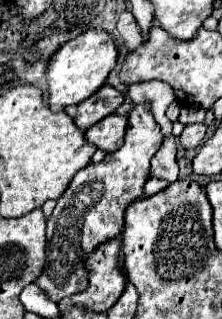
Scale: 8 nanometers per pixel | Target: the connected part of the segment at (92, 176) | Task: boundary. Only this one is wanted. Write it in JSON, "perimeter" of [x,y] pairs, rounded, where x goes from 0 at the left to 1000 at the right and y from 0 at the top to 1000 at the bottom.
{"perimeter":[[[617,323],[572,361],[572,411],[563,411],[554,455],[518,480],[473,486],[473,498],[455,511],[410,511],[410,517],[374,524],[329,555],[302,599],[257,624],[239,674],[212,687],[212,824],[203,824],[194,856],[158,875],[158,887],[176,900],[194,900],[194,912],[239,944],[275,944],[284,931],[356,918],[392,900],[392,881],[383,881],[392,862],[374,843],[383,793],[410,787],[419,768],[446,768],[545,730],[554,668],[563,668],[572,643],[644,605],[644,580],[671,561],[671,505],[716,473],[716,461],[725,461],[725,398],[707,392],[707,379],[680,354],[680,323]]]}

